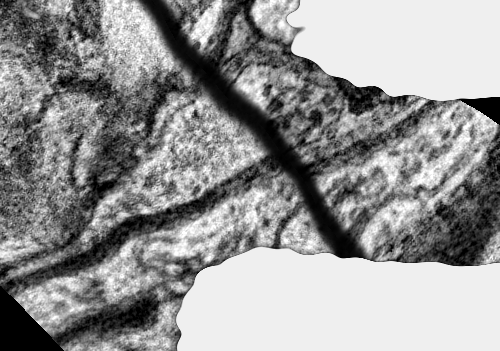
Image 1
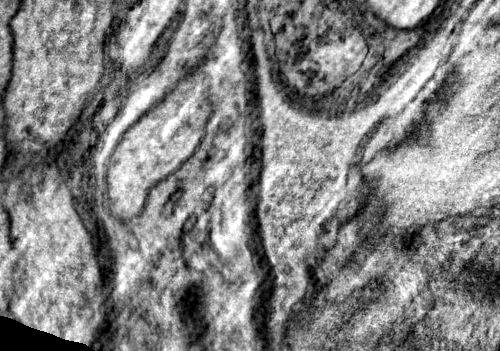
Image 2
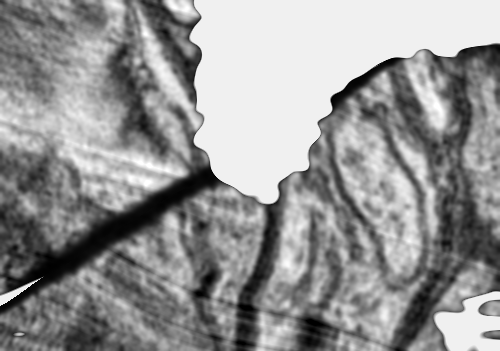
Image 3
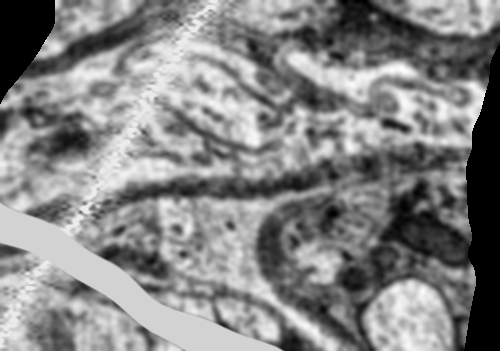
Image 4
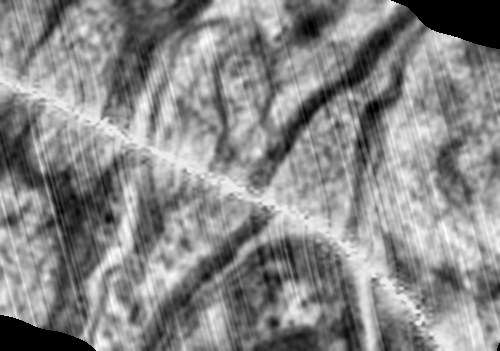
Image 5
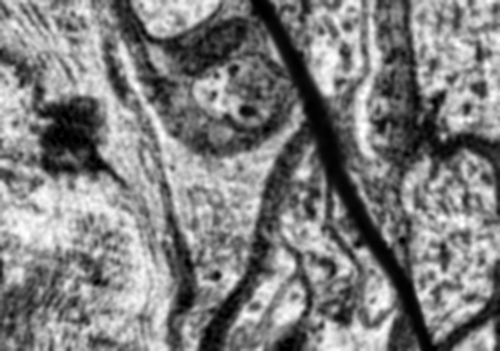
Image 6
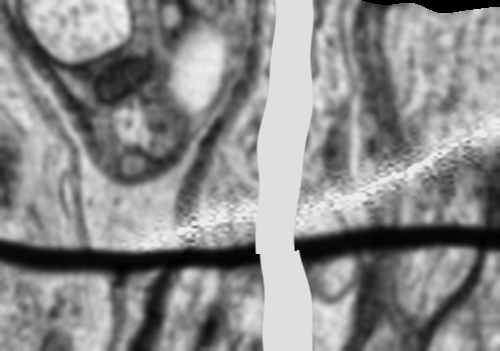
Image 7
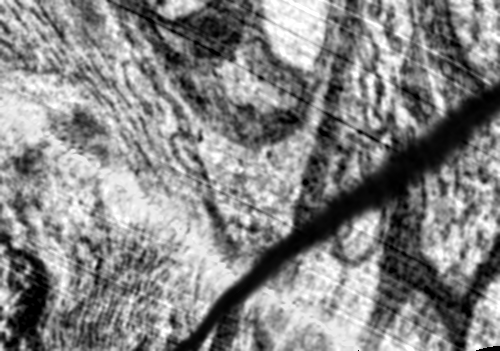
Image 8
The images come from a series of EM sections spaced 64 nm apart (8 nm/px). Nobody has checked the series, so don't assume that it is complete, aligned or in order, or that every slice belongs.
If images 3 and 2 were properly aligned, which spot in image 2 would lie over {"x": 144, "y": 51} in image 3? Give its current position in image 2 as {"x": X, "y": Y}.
{"x": 436, "y": 63}

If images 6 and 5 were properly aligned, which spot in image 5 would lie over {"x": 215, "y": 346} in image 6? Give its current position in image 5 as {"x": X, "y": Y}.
{"x": 367, "y": 57}

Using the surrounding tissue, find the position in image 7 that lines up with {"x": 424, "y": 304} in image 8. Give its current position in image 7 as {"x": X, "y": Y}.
{"x": 380, "y": 347}

